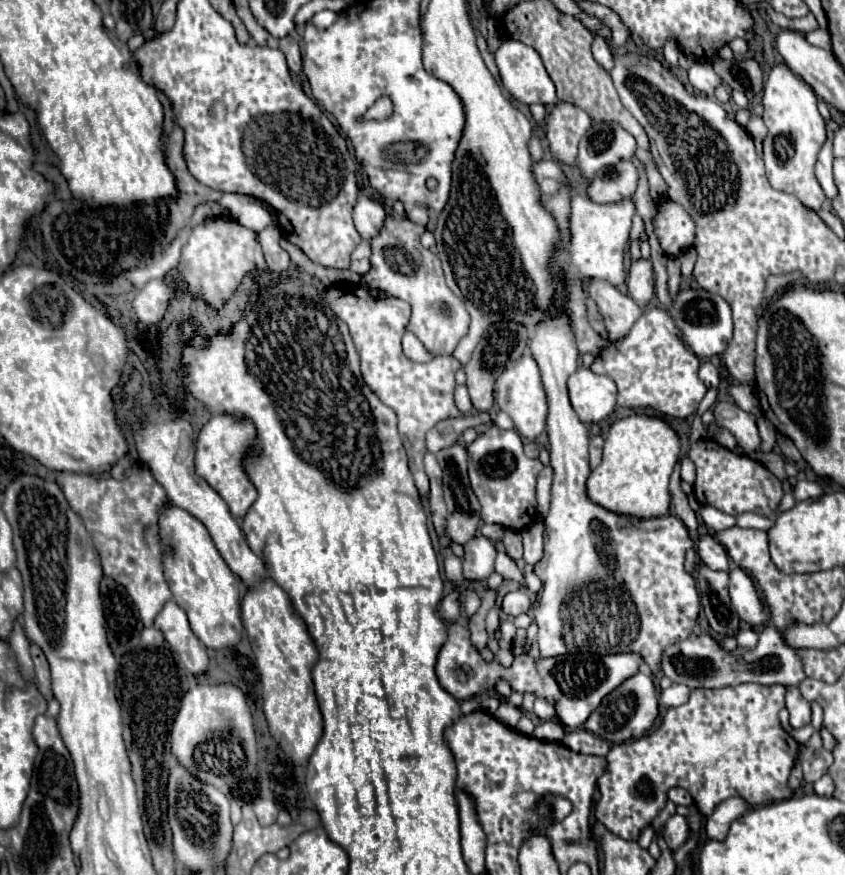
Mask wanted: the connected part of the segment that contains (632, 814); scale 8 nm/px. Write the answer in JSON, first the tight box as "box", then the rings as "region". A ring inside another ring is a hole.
{"box":[594,684,798,840],"region":[[[746,684],[726,690],[692,690],[688,702],[678,708],[670,708],[662,716],[662,724],[650,730],[644,738],[610,748],[606,756],[608,770],[598,780],[598,790],[602,796],[594,808],[596,820],[620,838],[636,840],[638,834],[662,810],[668,800],[666,794],[672,786],[688,790],[696,808],[704,816],[710,816],[714,806],[730,796],[742,796],[752,806],[792,796],[788,776],[798,754],[798,742],[784,732],[778,720],[778,712],[784,706],[784,692],[786,688],[782,684]]]}

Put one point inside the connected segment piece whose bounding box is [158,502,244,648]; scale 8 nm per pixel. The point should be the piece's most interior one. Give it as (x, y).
(200, 581)

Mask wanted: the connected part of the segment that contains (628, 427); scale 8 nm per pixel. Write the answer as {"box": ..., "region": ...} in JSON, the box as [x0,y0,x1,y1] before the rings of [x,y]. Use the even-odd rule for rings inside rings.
{"box":[586,414,680,518],"region":[[[636,414],[612,424],[606,442],[604,456],[598,468],[592,470],[586,482],[588,498],[614,512],[632,518],[660,518],[670,508],[670,474],[678,462],[680,442],[676,432],[660,418]]]}

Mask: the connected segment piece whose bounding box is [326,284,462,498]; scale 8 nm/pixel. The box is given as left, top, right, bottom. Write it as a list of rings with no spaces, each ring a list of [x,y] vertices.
[[[336,284],[326,290],[326,300],[330,302],[330,310],[350,328],[350,336],[360,354],[362,378],[372,392],[398,414],[398,432],[408,452],[410,470],[420,496],[426,498],[428,478],[422,470],[422,458],[426,454],[424,434],[440,420],[462,416],[454,404],[454,374],[462,364],[454,356],[436,356],[428,364],[416,364],[402,354],[400,340],[402,328],[406,328],[410,320],[410,304],[400,298],[388,296],[384,300],[374,300],[360,284]]]

